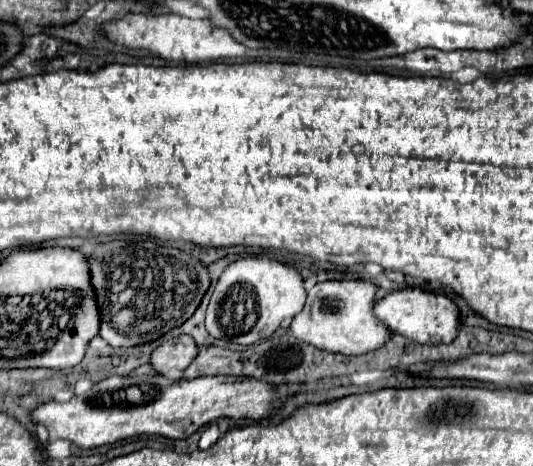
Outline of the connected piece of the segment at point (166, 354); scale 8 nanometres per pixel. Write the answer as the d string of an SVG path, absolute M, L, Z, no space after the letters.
M182 336L174 342L164 342L162 346L158 346L152 352L150 364L166 376L170 370L186 370L196 356L198 344L192 340L192 336Z

